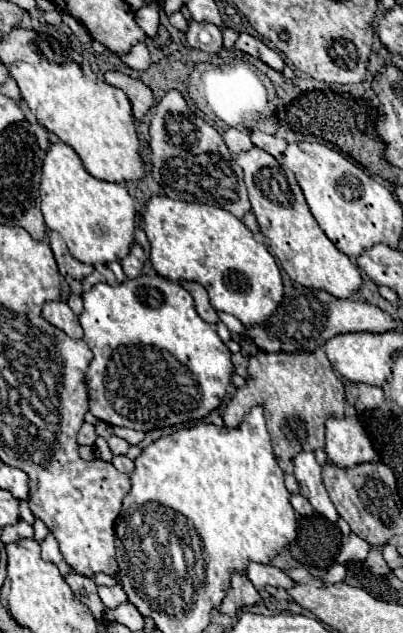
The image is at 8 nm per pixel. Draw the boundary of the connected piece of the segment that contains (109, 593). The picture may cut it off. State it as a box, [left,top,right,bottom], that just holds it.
[99,584,127,608]

